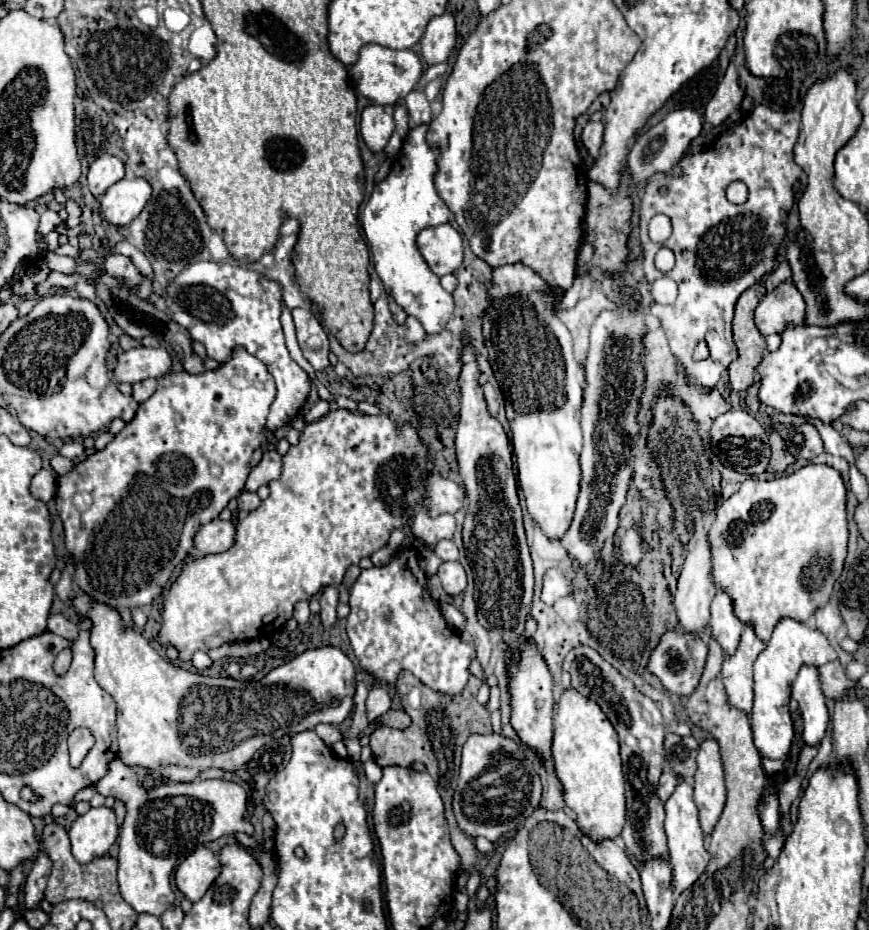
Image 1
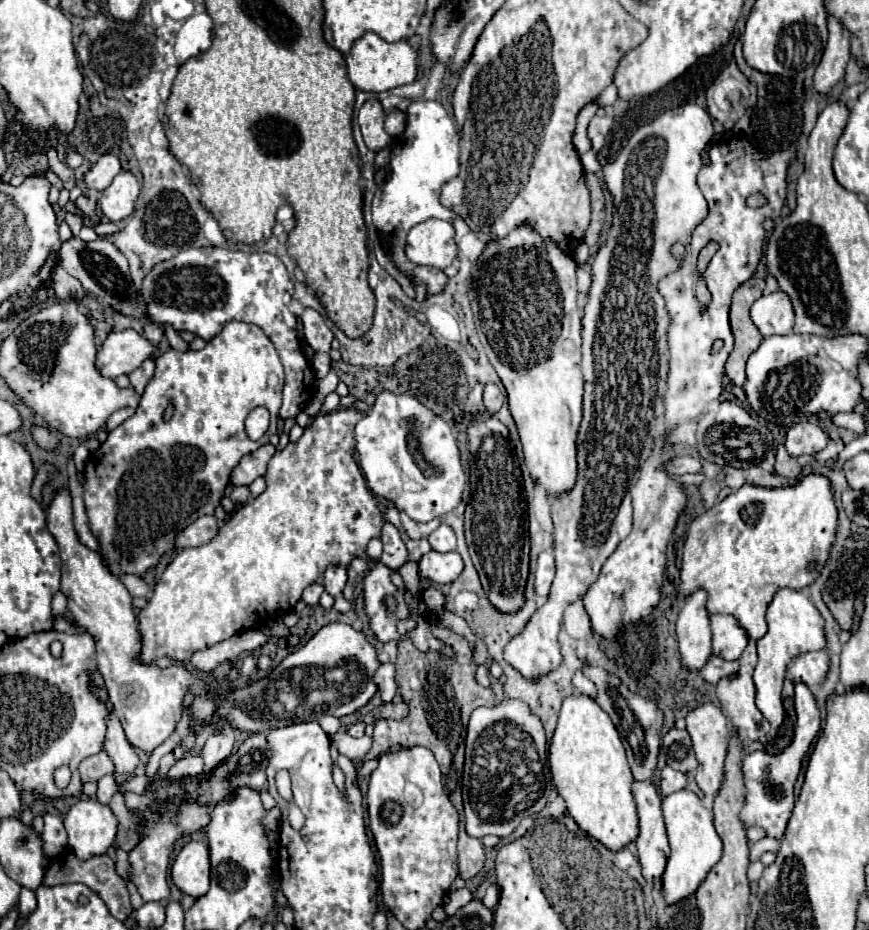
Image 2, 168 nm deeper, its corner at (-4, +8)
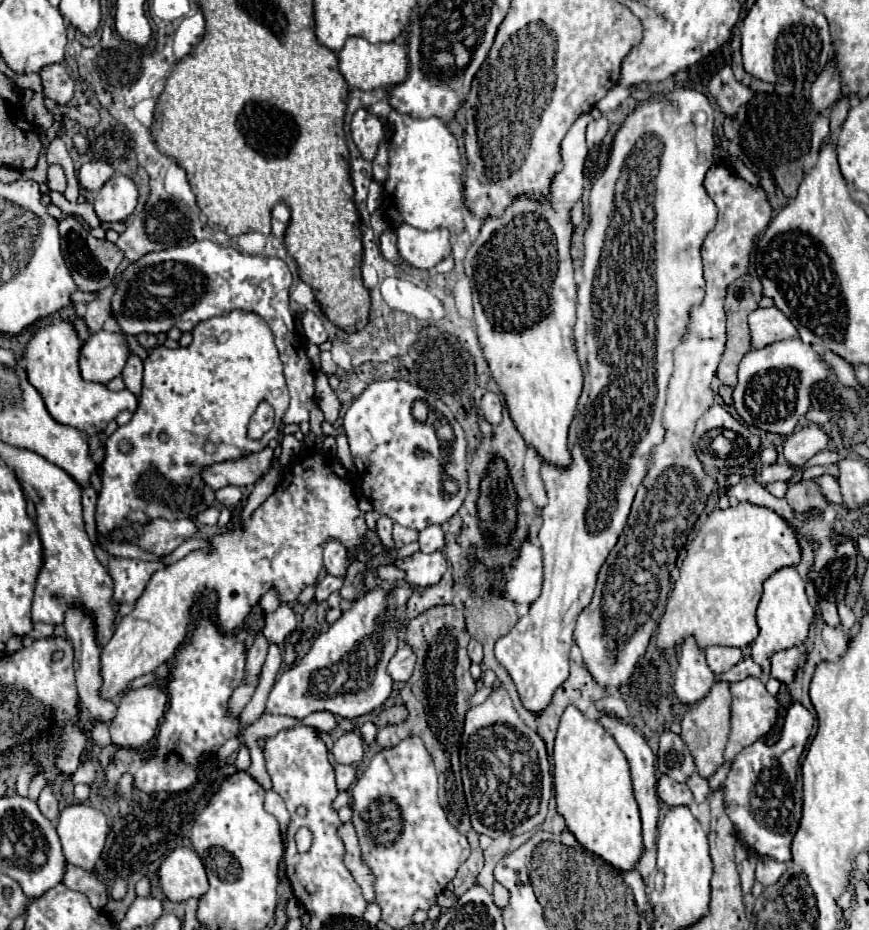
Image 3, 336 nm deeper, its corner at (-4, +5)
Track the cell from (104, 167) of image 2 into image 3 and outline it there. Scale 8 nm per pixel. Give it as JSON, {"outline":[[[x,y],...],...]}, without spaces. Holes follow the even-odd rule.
{"outline":[[[90,161],[84,163],[78,171],[78,181],[88,191],[98,191],[110,177],[114,175],[114,169],[106,161]]]}

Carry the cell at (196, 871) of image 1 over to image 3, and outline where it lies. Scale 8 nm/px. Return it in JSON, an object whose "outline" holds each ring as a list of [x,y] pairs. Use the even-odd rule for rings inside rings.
{"outline":[[[176,847],[160,865],[158,871],[160,877],[160,885],[164,895],[170,901],[186,901],[190,897],[200,899],[206,891],[208,891],[208,877],[206,877],[206,869],[198,857],[198,853],[192,847]]]}

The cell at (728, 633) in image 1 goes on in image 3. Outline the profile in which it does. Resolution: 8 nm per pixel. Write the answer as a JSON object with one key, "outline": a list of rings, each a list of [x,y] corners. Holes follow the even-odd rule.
{"outline":[[[712,645],[712,647],[706,647],[706,661],[710,665],[710,669],[714,673],[722,673],[722,671],[728,671],[730,667],[734,667],[736,663],[742,661],[742,651],[740,649],[734,649],[734,647],[722,647],[722,645]]]}

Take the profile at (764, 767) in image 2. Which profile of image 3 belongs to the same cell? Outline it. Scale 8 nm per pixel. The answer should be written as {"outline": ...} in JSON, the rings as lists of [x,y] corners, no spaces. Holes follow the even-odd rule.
{"outline":[[[794,701],[786,713],[784,729],[776,745],[762,745],[762,741],[744,747],[736,761],[732,763],[732,771],[724,781],[728,817],[732,819],[738,837],[748,843],[752,851],[762,857],[774,857],[778,861],[790,861],[790,843],[794,831],[800,823],[802,797],[796,795],[796,771],[798,759],[810,739],[814,727],[814,715],[798,701]]]}

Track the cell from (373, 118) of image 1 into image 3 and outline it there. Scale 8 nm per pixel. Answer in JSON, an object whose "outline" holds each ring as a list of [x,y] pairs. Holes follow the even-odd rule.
{"outline":[[[358,109],[352,119],[352,139],[360,149],[366,161],[372,161],[380,143],[384,141],[384,125],[382,121],[368,113],[366,109]]]}

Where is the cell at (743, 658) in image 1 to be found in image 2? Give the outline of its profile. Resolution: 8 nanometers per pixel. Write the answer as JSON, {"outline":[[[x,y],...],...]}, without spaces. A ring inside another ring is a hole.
{"outline":[[[748,642],[742,658],[740,658],[740,670],[738,674],[734,674],[732,678],[724,678],[716,684],[716,694],[718,694],[718,700],[722,704],[722,708],[728,712],[728,718],[730,718],[730,728],[736,730],[738,738],[742,744],[750,744],[750,742],[756,742],[760,738],[764,738],[770,730],[770,724],[768,720],[762,716],[762,712],[756,708],[756,688],[754,688],[754,680],[752,680],[752,672],[754,672],[754,666],[756,666],[756,642]]]}

